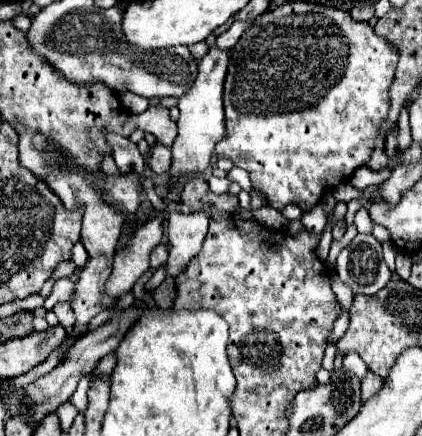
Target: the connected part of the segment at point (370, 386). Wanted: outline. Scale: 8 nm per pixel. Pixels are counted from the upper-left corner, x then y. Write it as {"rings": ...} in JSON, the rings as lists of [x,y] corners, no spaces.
{"rings":[[[368,371],[366,377],[362,379],[362,401],[366,401],[368,395],[376,395],[380,385],[382,385],[382,377],[378,377],[376,373]]]}

